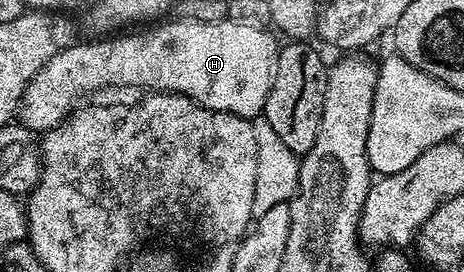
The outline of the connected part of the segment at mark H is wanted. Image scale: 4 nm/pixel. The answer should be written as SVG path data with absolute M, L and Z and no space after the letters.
M174 18L171 24L158 22L141 30L130 30L127 36L114 34L111 40L94 40L91 44L75 42L57 54L32 78L24 90L18 109L20 124L34 134L45 134L62 123L74 111L85 92L127 84L130 88L146 88L150 92L176 92L188 96L200 106L213 112L227 112L253 121L266 111L266 99L274 81L280 44L274 41L273 31L256 26L240 26L229 18L220 22L200 22Z

